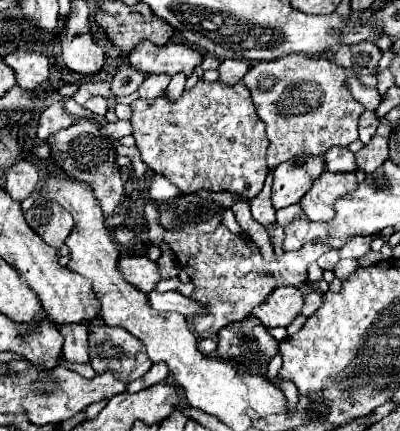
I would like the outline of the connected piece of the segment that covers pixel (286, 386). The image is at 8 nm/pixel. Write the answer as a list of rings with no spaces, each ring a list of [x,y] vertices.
[[[274,378],[272,382],[276,384],[276,388],[280,388],[280,390],[286,394],[288,406],[290,406],[290,408],[294,408],[294,406],[296,406],[296,404],[294,404],[294,396],[298,396],[298,388],[296,388],[290,380],[278,380],[278,378]]]

